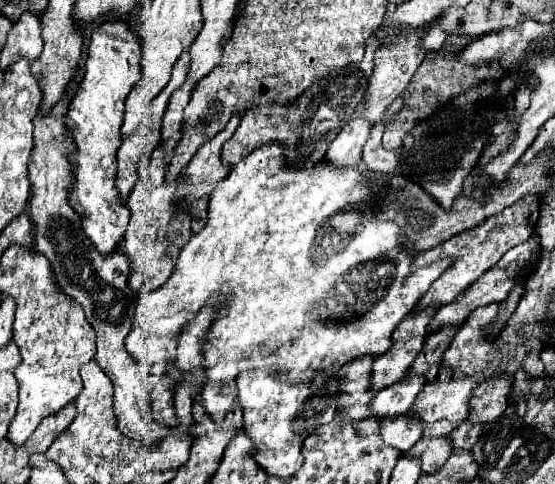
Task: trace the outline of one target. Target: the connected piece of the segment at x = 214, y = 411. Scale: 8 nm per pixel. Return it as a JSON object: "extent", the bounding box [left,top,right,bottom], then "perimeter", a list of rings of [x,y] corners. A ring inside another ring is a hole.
{"extent":[124,144,452,428],"perimeter":[[[266,144],[264,148],[254,150],[250,156],[240,160],[236,168],[230,170],[224,182],[218,182],[214,186],[208,204],[206,226],[202,228],[202,232],[190,238],[186,248],[182,248],[174,274],[164,286],[138,298],[134,324],[124,344],[128,354],[138,364],[150,366],[148,388],[152,400],[152,416],[154,422],[168,428],[176,428],[178,424],[172,400],[176,380],[168,376],[170,364],[176,360],[178,336],[214,294],[232,296],[232,300],[230,304],[226,304],[226,308],[220,308],[216,312],[206,336],[200,364],[204,368],[204,386],[196,400],[204,406],[206,414],[214,422],[222,422],[224,416],[234,408],[234,378],[242,370],[274,368],[278,372],[278,378],[290,384],[310,384],[314,380],[314,374],[308,374],[308,368],[324,372],[326,380],[330,380],[346,362],[352,362],[358,356],[384,354],[392,346],[390,336],[396,324],[416,308],[416,302],[422,298],[422,294],[452,263],[449,258],[441,259],[410,274],[414,256],[398,246],[404,236],[394,222],[376,220],[372,210],[374,198],[368,190],[370,180],[362,176],[360,166],[340,168],[324,160],[314,170],[286,168],[282,164],[282,148],[278,144],[274,146],[276,148],[268,148]],[[350,210],[360,212],[362,220],[346,248],[332,248],[328,244],[322,246],[318,240],[318,226],[324,226],[330,216]]]}

